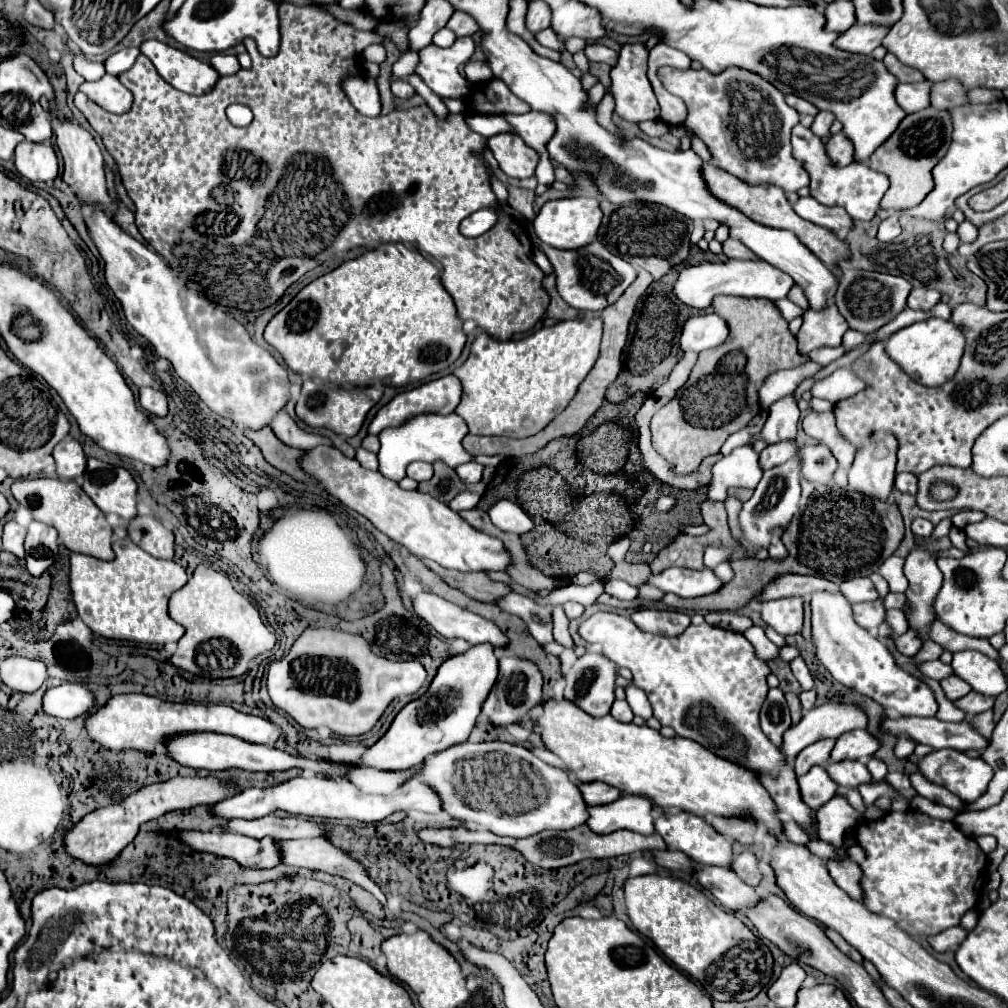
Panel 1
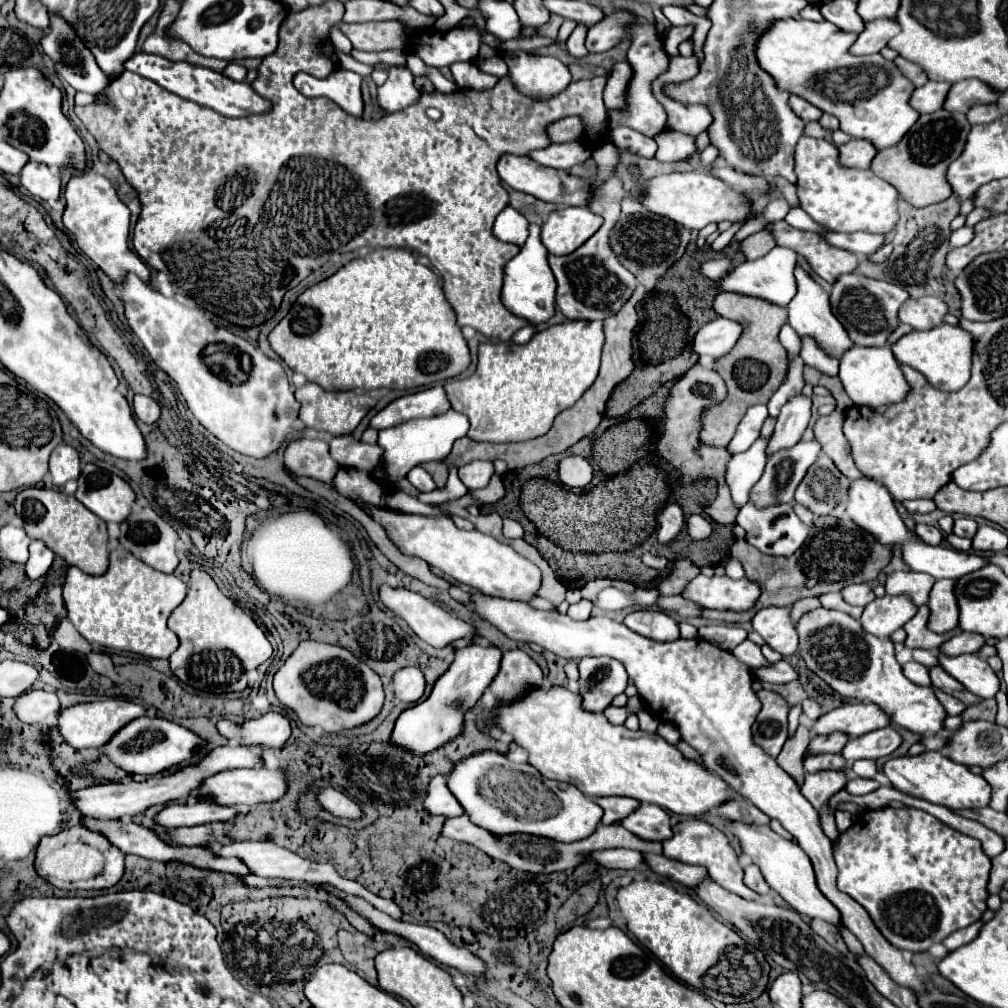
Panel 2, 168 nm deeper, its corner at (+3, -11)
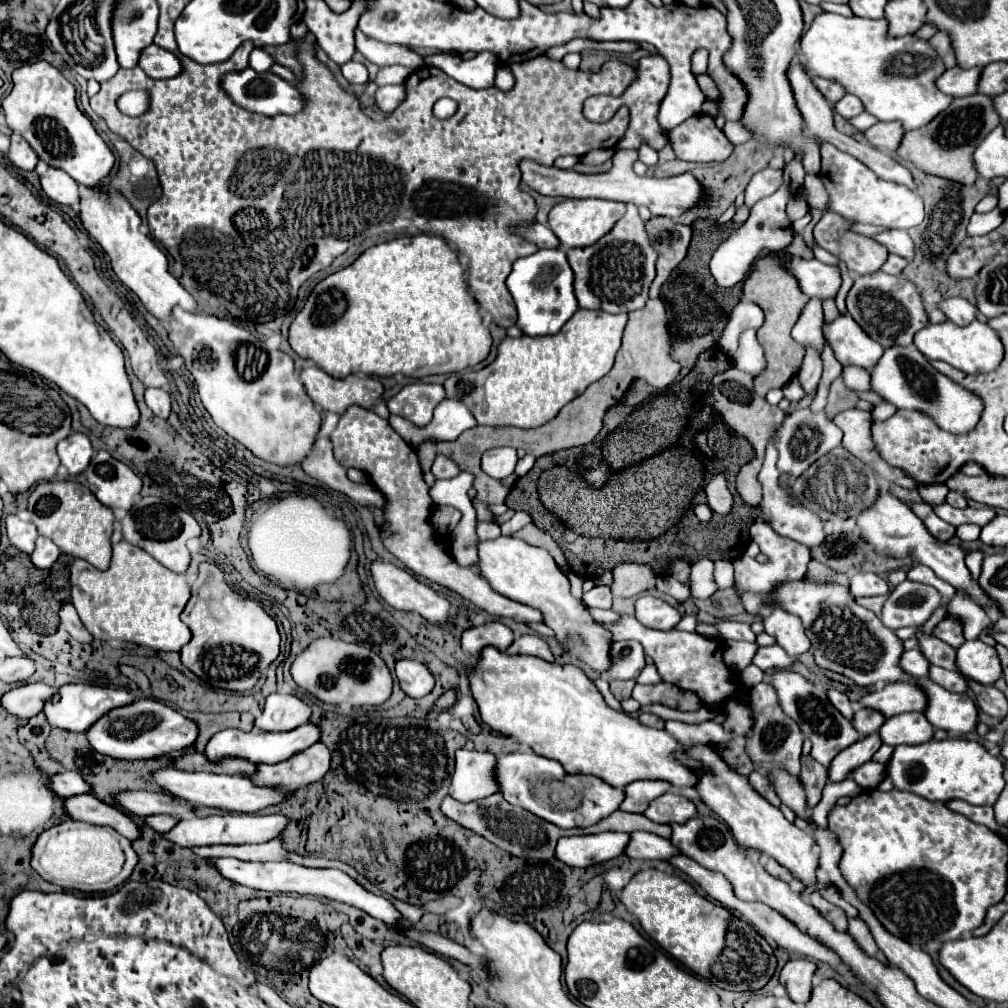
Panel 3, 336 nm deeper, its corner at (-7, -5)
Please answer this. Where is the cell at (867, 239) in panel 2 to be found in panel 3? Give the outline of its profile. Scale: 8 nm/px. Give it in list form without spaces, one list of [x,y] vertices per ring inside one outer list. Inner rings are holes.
[[[890,229],[890,231],[876,233],[876,235],[872,235],[872,237],[874,237],[874,241],[878,241],[880,245],[884,245],[890,253],[902,255],[902,257],[906,257],[908,261],[910,261],[910,259],[912,259],[912,255],[914,255],[912,239],[908,237],[908,233],[906,233],[906,231]]]

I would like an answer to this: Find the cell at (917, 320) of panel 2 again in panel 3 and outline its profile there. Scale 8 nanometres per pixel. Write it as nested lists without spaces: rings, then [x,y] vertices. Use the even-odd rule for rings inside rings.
[[[948,297],[948,299],[942,299],[938,303],[940,311],[946,315],[948,321],[964,327],[968,325],[970,321],[976,319],[976,307],[970,305],[966,299],[960,299],[960,297]]]

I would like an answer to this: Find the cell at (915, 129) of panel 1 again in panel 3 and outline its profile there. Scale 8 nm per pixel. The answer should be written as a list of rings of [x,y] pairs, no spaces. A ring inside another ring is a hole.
[[[970,95],[954,99],[950,107],[944,109],[940,115],[936,115],[928,125],[914,131],[906,131],[896,153],[898,157],[914,163],[920,171],[928,175],[936,175],[962,185],[972,185],[978,177],[972,167],[972,151],[976,149],[978,139],[982,141],[984,135],[988,135],[988,131],[992,131],[992,127],[996,127],[998,123],[1000,117],[992,107],[990,97]]]

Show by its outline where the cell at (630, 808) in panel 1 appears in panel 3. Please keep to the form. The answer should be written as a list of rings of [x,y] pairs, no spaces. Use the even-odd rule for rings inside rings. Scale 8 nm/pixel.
[[[664,793],[650,803],[650,807],[644,811],[644,815],[654,823],[662,823],[662,825],[682,823],[684,825],[690,817],[696,815],[696,807],[692,801],[688,801],[682,795]]]

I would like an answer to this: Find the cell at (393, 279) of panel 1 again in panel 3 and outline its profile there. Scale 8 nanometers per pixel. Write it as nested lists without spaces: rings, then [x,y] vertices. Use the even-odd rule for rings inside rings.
[[[414,235],[374,245],[350,267],[320,281],[312,289],[302,311],[294,317],[288,329],[288,343],[302,359],[312,359],[336,379],[358,373],[370,377],[392,377],[402,373],[422,379],[478,365],[490,353],[492,337],[482,325],[478,305],[468,293],[466,275],[458,263],[456,251],[434,235]]]

